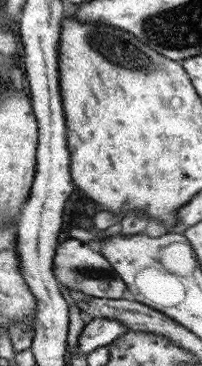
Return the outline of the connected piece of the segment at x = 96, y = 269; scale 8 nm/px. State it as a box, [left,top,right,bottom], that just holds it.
[52,236,127,300]

